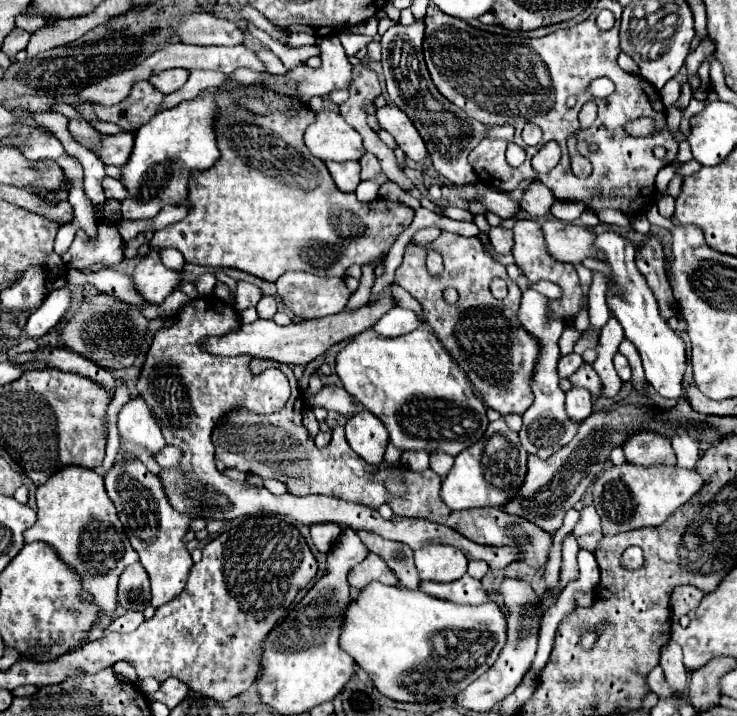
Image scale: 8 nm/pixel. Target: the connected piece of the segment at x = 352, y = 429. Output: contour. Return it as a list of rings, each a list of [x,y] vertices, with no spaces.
[[[360,410],[346,422],[346,440],[368,464],[380,464],[388,446],[386,426],[368,410]]]

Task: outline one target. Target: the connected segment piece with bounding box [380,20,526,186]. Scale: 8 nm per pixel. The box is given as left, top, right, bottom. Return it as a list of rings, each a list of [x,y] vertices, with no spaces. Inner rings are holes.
[[[414,20],[414,24],[396,24],[382,34],[382,66],[386,76],[386,90],[392,104],[396,104],[410,120],[416,124],[416,130],[426,142],[426,148],[430,152],[434,168],[446,176],[452,184],[468,184],[476,182],[476,172],[468,164],[466,156],[468,152],[484,138],[490,140],[505,139],[509,143],[509,152],[506,152],[506,160],[512,167],[520,166],[526,159],[523,148],[514,143],[514,127],[486,126],[476,120],[470,120],[460,108],[454,104],[448,104],[440,92],[436,92],[436,86],[432,84],[432,78],[426,70],[424,56],[422,56],[422,40],[424,40],[424,22]]]

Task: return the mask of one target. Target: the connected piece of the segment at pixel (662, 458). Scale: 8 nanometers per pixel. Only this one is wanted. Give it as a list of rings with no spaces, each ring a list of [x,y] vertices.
[[[638,432],[632,438],[628,438],[628,442],[624,444],[624,456],[628,462],[640,466],[676,464],[676,456],[670,446],[670,440],[652,432]]]

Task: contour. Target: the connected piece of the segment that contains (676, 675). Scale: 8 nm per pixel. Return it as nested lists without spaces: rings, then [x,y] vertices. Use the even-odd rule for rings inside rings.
[[[668,642],[660,653],[660,666],[662,667],[668,686],[676,692],[682,694],[688,684],[688,672],[682,664],[682,650],[678,644]]]

